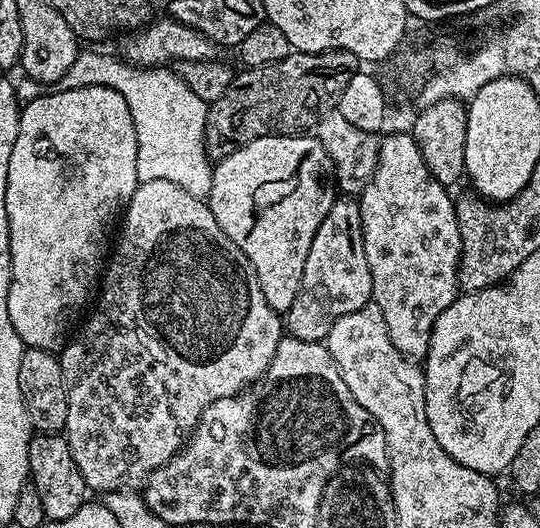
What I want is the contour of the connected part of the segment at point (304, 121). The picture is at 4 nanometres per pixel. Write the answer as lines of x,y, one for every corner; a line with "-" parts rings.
294,51
283,57
283,61
275,61
275,65
238,70
231,85
227,85
227,93
223,93
219,101
209,104
205,152
210,160
216,161
259,137
312,132
322,115
336,108
339,97
343,97
343,89
347,89
351,77
355,77
362,67
355,53

